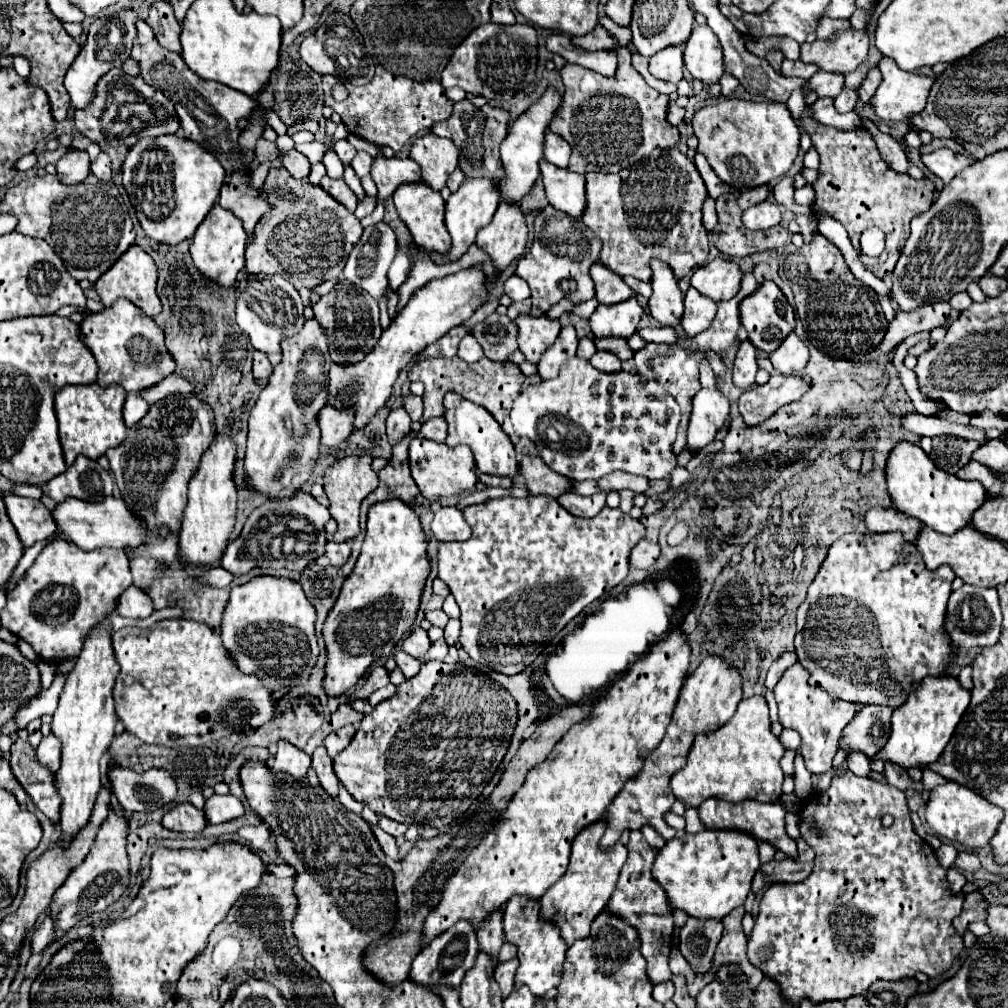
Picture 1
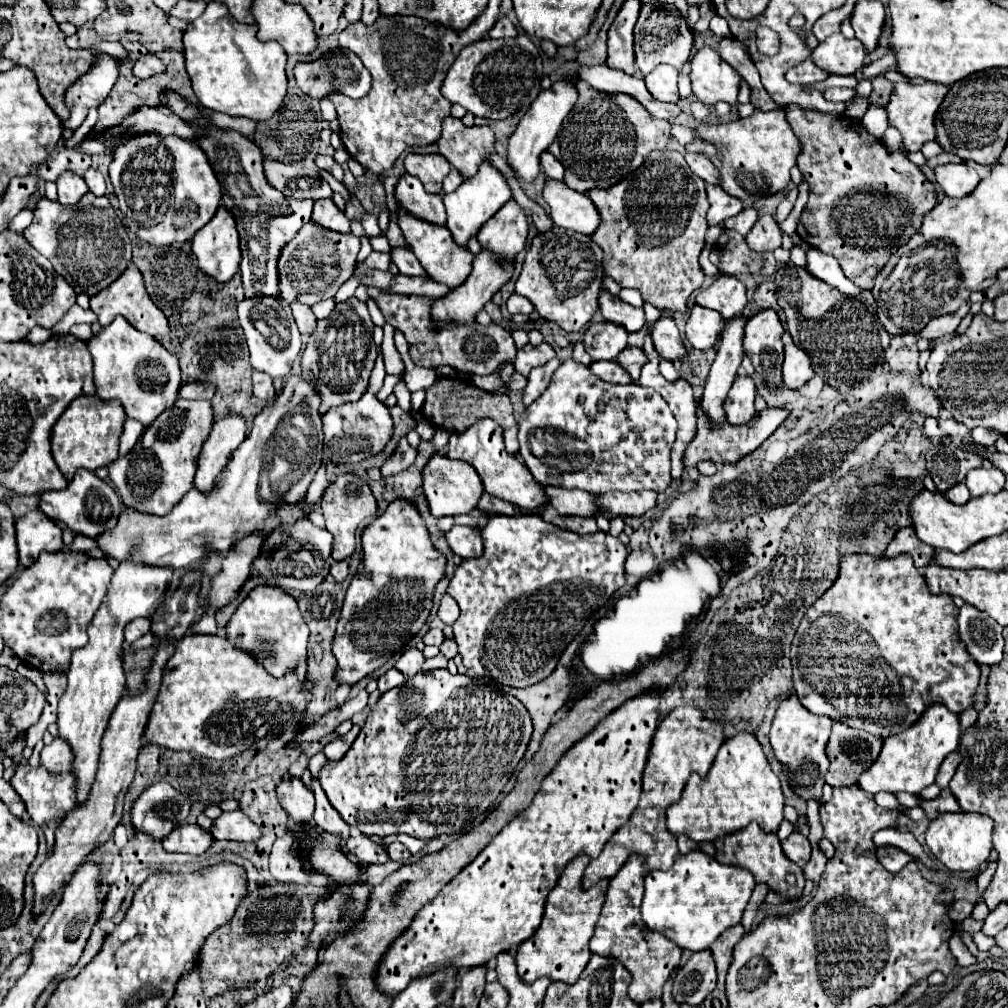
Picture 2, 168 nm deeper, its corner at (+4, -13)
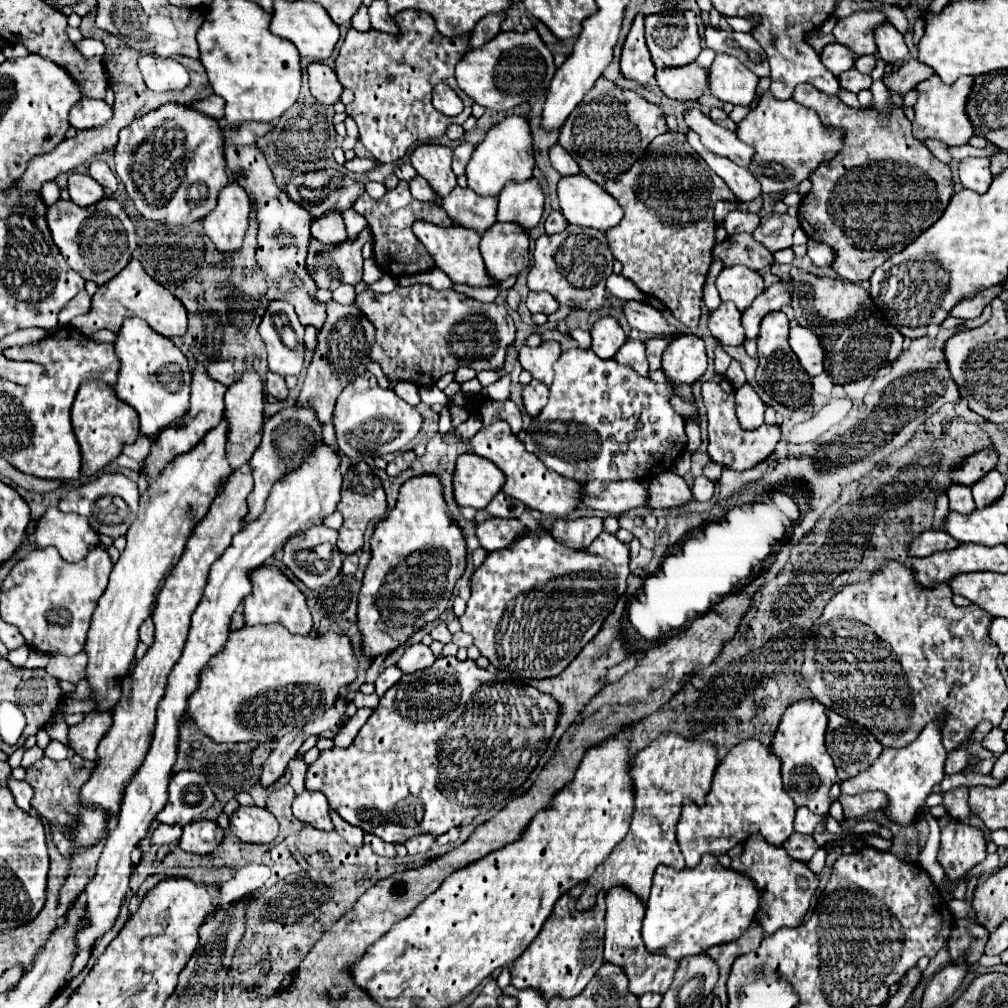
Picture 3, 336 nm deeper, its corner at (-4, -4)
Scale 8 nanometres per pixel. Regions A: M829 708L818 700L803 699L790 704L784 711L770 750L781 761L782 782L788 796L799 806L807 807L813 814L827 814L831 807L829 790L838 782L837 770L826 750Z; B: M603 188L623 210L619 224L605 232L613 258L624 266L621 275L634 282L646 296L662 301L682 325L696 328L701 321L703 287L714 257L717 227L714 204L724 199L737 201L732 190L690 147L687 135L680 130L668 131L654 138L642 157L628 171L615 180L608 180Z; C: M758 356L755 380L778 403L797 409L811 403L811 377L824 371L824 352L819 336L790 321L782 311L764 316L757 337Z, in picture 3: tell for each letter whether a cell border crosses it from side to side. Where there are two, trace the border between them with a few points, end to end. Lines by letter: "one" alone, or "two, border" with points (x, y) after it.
A: one
B: one
C: two, border (791, 322), (788, 325), (789, 347), (801, 367), (811, 376)

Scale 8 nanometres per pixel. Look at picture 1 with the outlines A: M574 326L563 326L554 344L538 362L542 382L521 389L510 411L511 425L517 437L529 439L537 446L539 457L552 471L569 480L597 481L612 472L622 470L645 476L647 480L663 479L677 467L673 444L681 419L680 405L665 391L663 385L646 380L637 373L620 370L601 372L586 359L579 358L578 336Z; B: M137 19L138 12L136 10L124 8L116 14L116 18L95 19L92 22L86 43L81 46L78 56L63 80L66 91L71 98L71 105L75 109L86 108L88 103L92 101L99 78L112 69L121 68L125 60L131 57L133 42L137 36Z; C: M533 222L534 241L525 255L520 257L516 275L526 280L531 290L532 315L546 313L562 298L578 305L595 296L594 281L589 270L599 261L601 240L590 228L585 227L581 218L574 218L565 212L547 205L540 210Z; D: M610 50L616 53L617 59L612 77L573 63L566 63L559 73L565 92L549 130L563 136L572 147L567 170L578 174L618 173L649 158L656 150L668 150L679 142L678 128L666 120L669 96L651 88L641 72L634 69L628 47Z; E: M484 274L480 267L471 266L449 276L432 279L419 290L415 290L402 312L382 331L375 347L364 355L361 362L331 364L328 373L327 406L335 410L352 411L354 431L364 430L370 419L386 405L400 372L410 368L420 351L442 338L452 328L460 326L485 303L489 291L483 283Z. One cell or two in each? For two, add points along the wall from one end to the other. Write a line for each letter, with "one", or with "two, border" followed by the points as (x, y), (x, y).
A: two, border (576, 355), (570, 357), (559, 368), (555, 377), (543, 379)
B: one
C: one
D: one
E: one

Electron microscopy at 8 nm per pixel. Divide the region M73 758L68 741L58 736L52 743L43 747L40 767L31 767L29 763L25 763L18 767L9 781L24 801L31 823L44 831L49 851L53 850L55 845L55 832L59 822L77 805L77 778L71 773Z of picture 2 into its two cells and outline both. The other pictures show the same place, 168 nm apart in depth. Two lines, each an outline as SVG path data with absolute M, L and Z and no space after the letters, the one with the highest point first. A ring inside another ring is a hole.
M58 736L52 743L45 745L41 752L41 766L50 773L71 772L73 752L68 741Z
M28 764L18 767L9 783L24 801L31 823L44 831L48 850L51 851L55 845L55 832L59 822L77 805L77 778L71 772L50 773L43 766L31 767Z

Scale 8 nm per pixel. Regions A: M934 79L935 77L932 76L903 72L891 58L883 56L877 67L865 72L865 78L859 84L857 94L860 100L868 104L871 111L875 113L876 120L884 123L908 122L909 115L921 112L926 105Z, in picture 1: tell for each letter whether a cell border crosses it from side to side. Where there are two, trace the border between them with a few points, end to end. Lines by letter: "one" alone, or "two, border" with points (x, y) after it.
A: two, border (877, 66), (881, 79), (868, 103)

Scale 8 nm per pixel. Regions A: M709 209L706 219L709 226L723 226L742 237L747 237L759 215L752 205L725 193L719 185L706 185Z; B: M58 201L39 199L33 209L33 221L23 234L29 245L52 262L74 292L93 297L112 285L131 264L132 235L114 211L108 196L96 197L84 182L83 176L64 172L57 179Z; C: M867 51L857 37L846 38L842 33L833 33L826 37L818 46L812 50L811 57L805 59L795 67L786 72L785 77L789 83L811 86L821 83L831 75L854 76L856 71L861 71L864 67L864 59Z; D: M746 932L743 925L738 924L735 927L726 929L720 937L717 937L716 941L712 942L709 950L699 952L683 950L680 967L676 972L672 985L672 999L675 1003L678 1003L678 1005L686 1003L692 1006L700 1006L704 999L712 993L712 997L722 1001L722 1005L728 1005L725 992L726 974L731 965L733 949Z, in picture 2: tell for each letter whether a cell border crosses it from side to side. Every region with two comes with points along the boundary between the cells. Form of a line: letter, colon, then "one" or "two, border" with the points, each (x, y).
A: two, border (746, 205), (740, 212), (727, 218), (722, 223), (723, 225)
B: two, border (88, 192), (71, 205), (65, 205), (57, 201)
C: two, border (811, 57), (820, 69), (822, 68), (831, 74)
D: two, border (709, 949), (716, 972), (716, 986), (713, 992)

